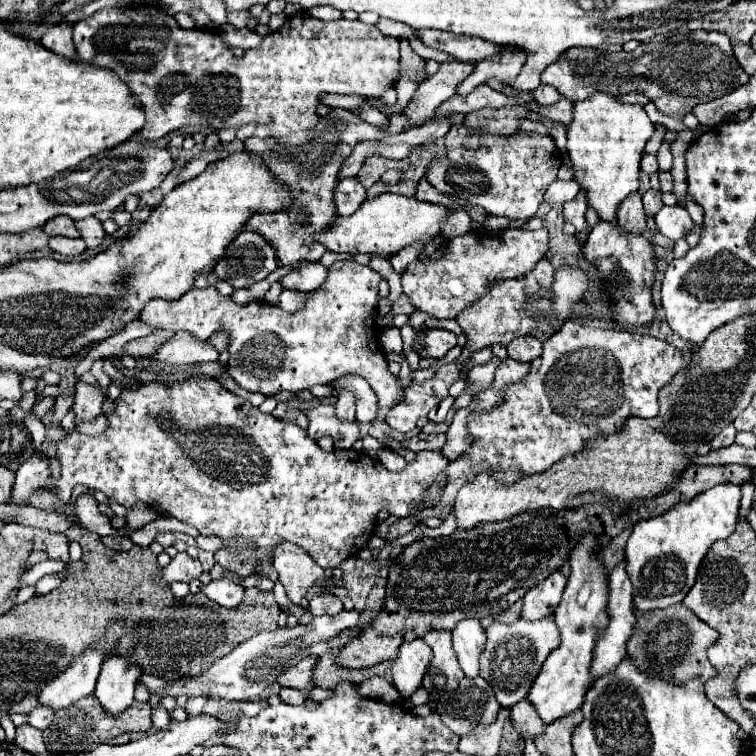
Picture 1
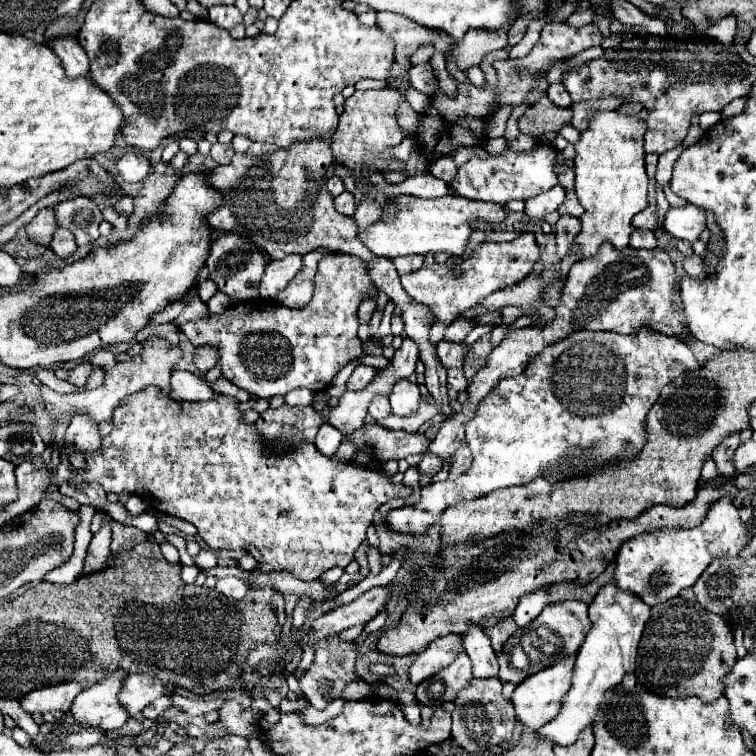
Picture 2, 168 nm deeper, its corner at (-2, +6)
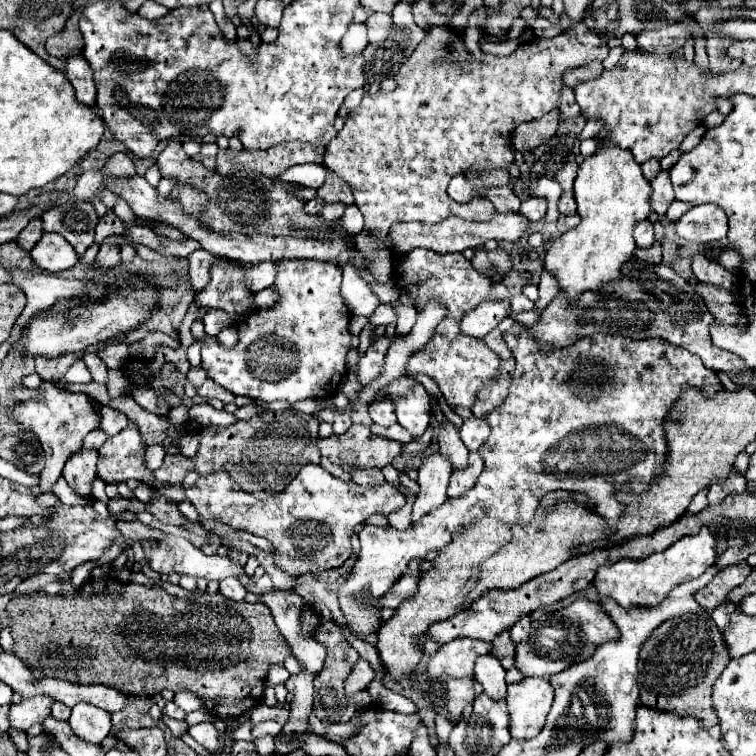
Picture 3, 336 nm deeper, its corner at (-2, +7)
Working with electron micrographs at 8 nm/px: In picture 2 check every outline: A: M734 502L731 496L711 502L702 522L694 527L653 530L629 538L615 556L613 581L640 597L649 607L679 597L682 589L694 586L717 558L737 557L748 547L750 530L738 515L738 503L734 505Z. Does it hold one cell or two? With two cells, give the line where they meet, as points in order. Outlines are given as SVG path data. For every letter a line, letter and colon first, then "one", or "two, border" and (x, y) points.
A: one

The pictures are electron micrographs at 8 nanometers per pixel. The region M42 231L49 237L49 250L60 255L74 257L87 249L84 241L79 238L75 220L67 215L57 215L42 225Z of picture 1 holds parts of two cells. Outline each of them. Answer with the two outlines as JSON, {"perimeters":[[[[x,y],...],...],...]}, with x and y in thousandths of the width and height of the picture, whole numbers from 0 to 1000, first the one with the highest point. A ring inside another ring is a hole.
{"perimeters":[[[[75,284],[56,298],[56,306],[62,313],[83,312],[90,315],[104,315],[104,306],[101,304],[99,291],[89,284]]],[[[69,312],[65,315],[63,328],[79,337],[91,340],[106,337],[115,329],[108,316],[83,312]]]]}

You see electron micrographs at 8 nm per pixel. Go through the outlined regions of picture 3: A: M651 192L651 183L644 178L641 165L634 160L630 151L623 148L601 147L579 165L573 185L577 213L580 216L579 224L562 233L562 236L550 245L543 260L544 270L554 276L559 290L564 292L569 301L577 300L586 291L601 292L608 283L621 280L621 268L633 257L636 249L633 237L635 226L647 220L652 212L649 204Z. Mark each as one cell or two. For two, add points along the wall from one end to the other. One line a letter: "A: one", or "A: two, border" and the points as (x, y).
A: one

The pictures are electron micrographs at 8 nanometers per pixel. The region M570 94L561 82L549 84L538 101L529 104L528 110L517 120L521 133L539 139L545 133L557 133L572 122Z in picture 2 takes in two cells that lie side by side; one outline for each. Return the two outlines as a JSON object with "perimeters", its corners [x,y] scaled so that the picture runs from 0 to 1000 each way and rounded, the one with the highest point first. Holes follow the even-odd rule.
{"perimeters":[[[[742,108],[726,111],[721,126],[725,126],[725,130],[739,142],[755,142],[758,138],[754,124],[750,123],[749,116]]],[[[725,126],[713,127],[712,134],[700,138],[698,146],[684,159],[689,176],[713,184],[721,176],[737,176],[757,161],[755,142],[739,142]]]]}

